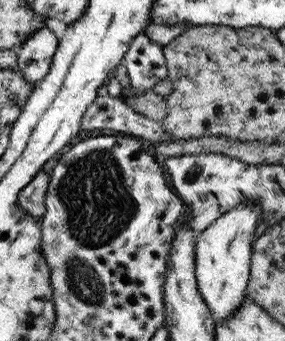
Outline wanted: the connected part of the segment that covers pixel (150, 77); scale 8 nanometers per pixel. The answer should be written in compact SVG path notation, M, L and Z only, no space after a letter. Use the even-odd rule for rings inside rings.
M138 34L128 45L122 61L126 67L130 89L127 96L152 89L158 80L167 77L167 67L162 46L144 34Z

